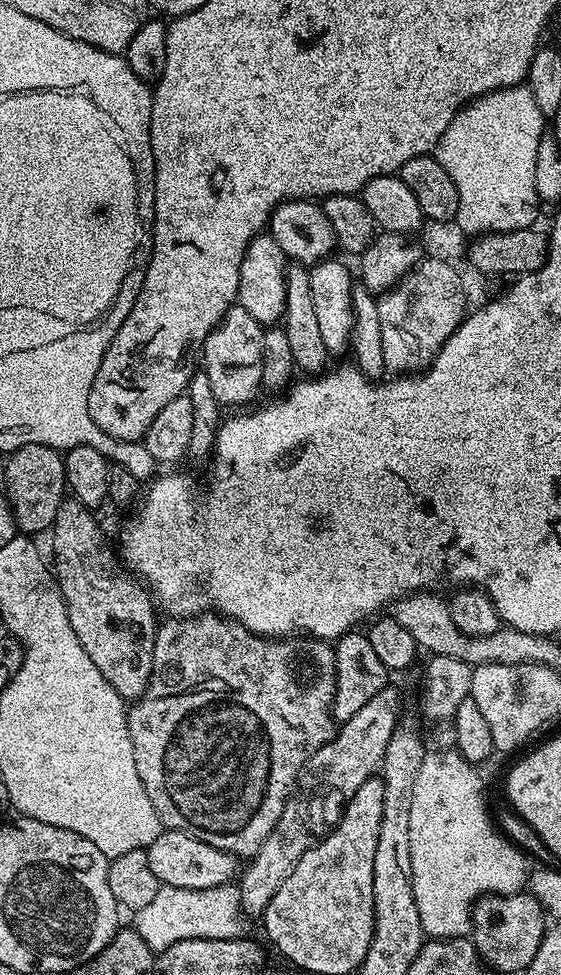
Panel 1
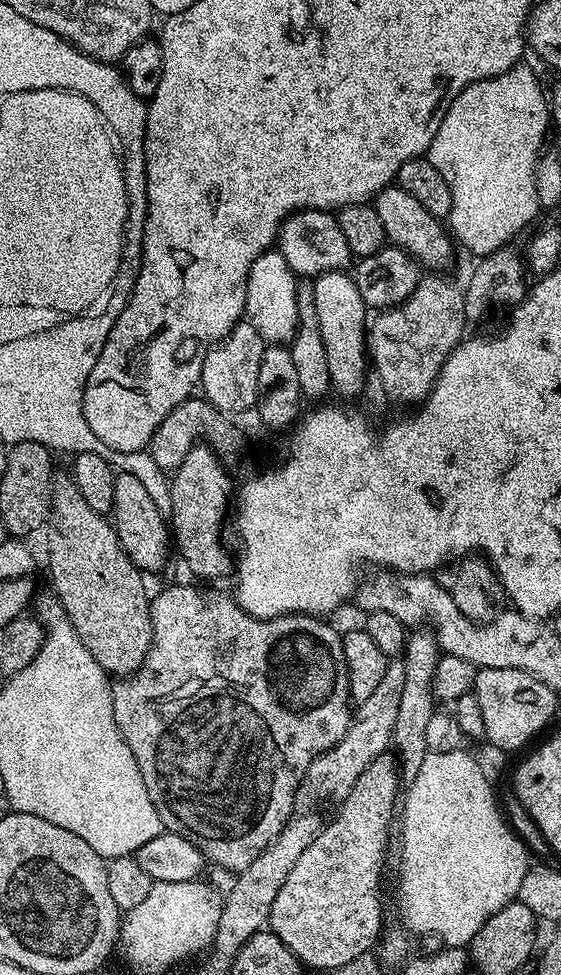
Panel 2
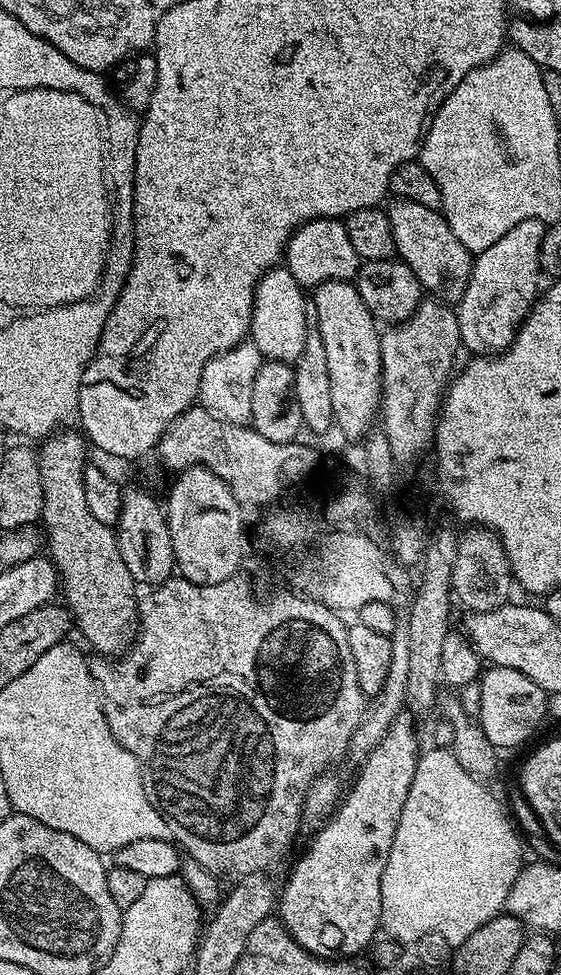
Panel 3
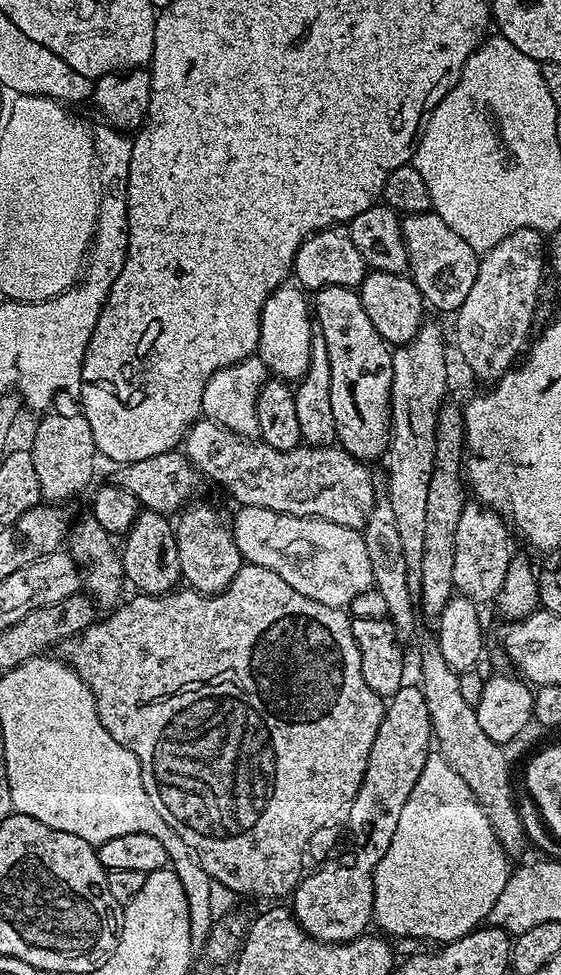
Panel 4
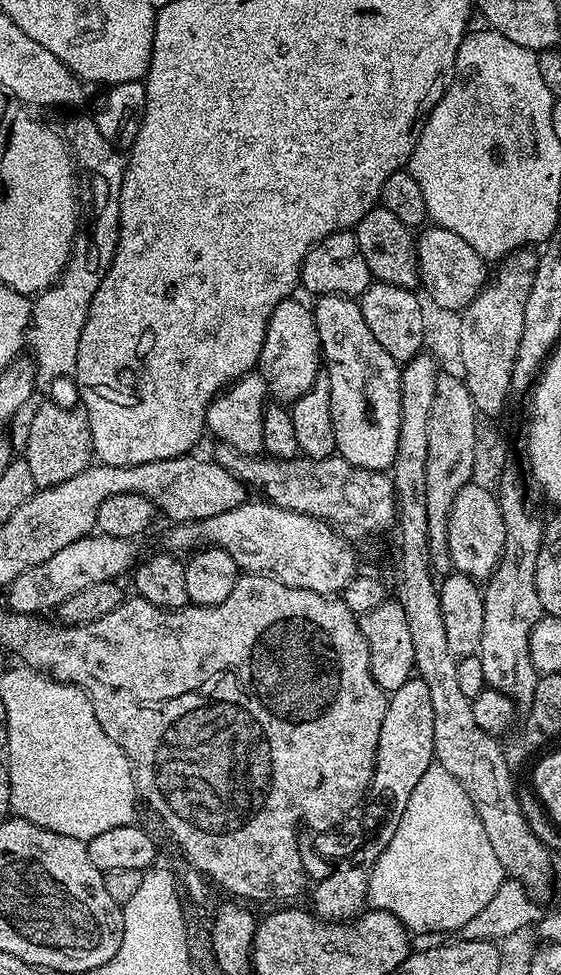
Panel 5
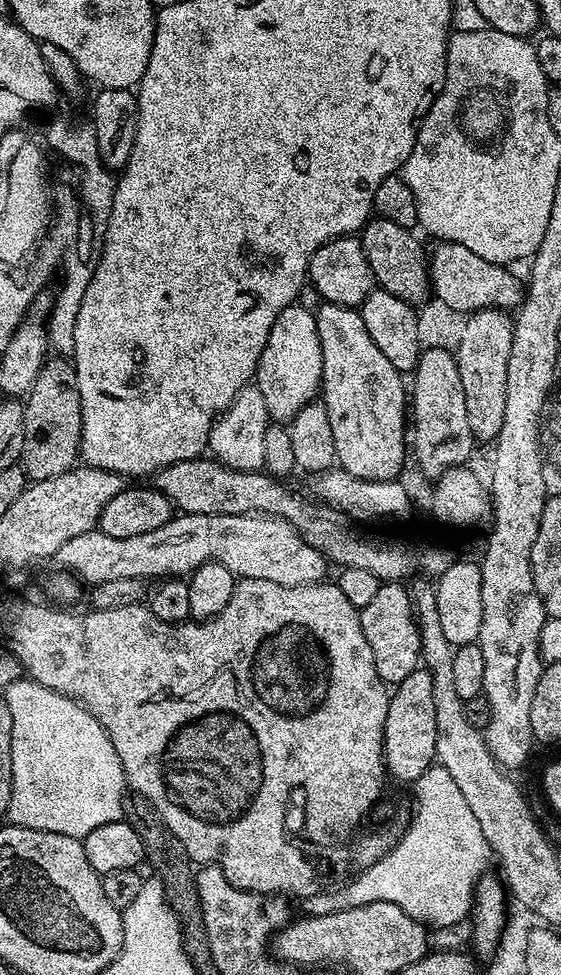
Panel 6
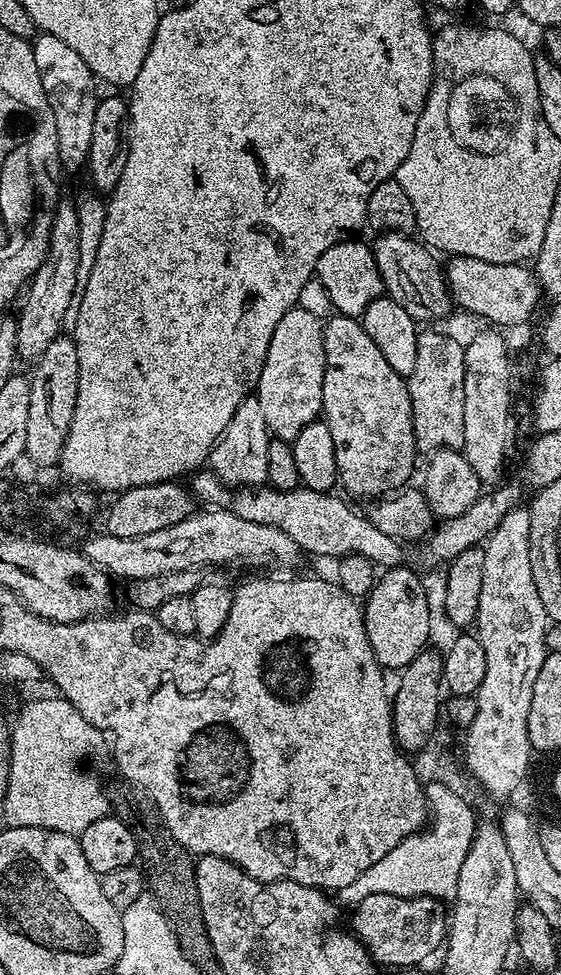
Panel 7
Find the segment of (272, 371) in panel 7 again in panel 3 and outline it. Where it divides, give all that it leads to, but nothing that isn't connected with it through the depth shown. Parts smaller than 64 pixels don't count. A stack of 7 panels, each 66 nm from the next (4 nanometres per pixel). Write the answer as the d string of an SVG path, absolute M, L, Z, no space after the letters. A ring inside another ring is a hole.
M277 266L264 273L258 282L252 307L250 338L265 360L295 365L306 344L306 292L286 266Z

